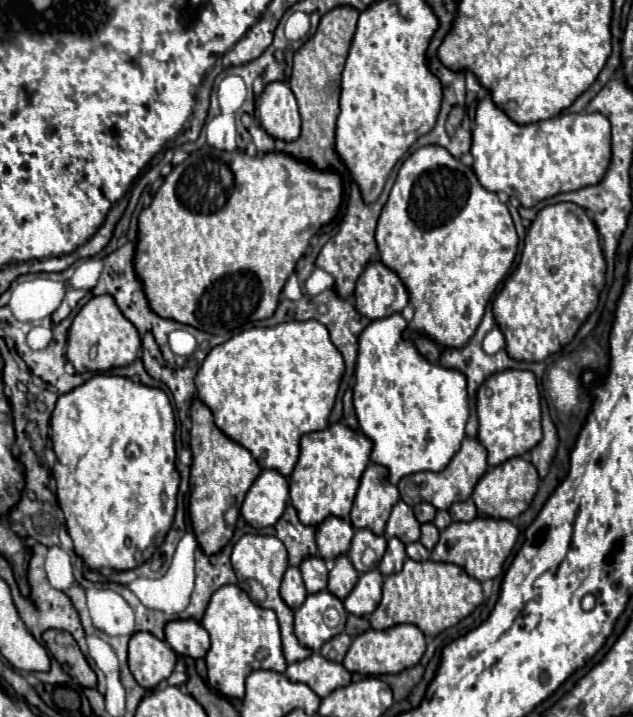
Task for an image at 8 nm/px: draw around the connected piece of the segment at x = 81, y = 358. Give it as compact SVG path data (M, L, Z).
M98 295L98 297L92 297L74 317L68 333L66 357L78 373L82 373L82 367L86 371L100 371L100 369L130 365L138 357L140 347L142 347L142 341L140 341L138 329L122 315L120 307L114 303L114 297Z

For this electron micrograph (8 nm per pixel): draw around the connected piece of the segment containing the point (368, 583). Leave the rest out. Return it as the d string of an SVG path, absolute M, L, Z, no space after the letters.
M370 569L358 577L358 583L344 599L344 607L354 615L370 615L382 597L382 583L384 577L378 569Z

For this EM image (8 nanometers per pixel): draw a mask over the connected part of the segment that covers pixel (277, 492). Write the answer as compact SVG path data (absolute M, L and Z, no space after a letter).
M264 469L242 503L242 517L252 527L270 527L286 509L288 479L276 469Z

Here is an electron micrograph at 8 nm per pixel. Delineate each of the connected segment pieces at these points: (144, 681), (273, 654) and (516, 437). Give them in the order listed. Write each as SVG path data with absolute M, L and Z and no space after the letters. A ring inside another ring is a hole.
M138 631L128 645L128 665L134 679L144 689L154 689L174 671L176 653L166 641L148 631Z
M238 585L220 587L202 617L202 625L210 633L210 649L206 655L208 685L234 699L244 697L246 677L254 669L272 669L278 673L286 671L286 659L282 653L280 625L274 611L256 605Z
M506 369L490 375L476 393L478 441L488 451L488 465L496 467L506 459L524 455L542 439L540 393L532 371Z

